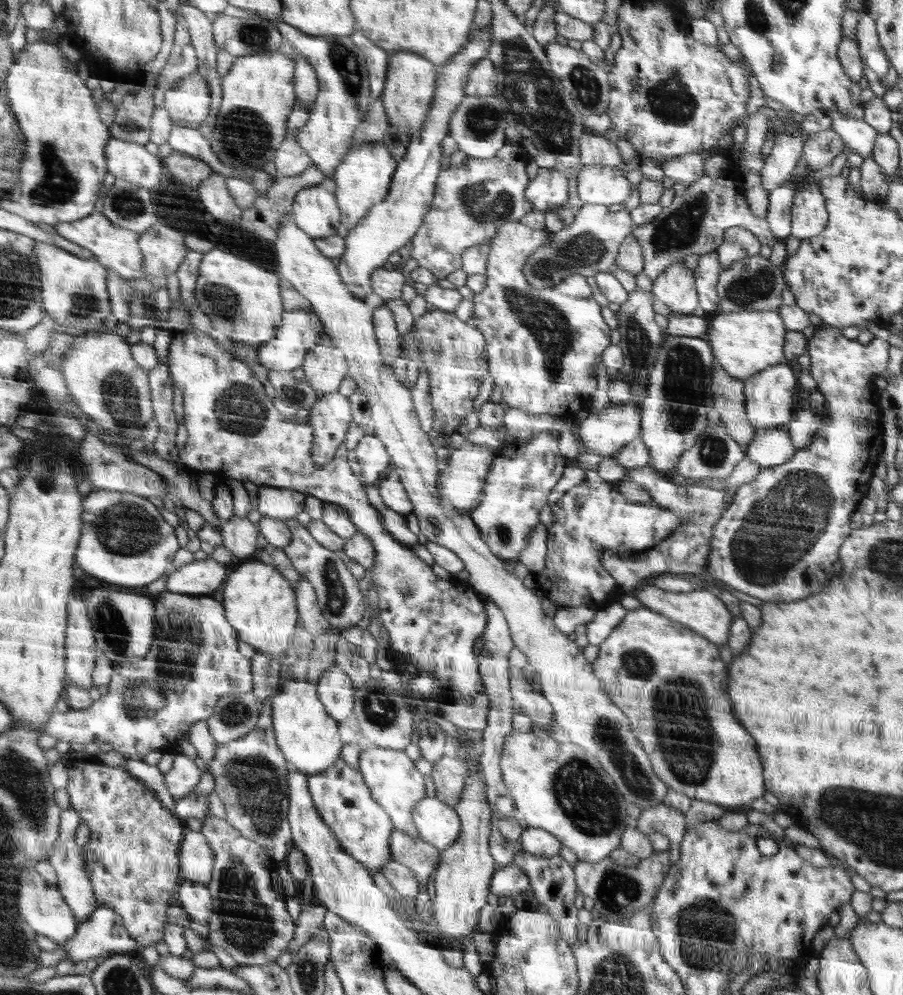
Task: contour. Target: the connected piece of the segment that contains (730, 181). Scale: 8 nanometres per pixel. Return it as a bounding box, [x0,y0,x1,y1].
[632,152,784,283]

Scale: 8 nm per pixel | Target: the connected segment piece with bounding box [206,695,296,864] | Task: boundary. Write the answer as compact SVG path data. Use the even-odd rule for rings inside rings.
M270 695L263 700L260 720L252 733L230 744L217 745L214 758L206 770L214 777L214 792L225 806L226 822L246 838L265 847L269 857L279 864L296 846L292 844L288 826L287 760L276 745L272 727L272 699L273 695Z

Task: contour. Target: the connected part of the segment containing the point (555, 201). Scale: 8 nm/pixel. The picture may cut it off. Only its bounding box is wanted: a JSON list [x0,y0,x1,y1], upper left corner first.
[525,167,568,212]

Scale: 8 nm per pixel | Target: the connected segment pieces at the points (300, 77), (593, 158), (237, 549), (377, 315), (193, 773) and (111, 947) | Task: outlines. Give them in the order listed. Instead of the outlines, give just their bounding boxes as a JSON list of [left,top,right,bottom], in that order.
[[293,55,320,109],[580,131,627,169],[220,518,258,560],[372,303,402,367],[163,752,202,802],[59,905,144,964]]

